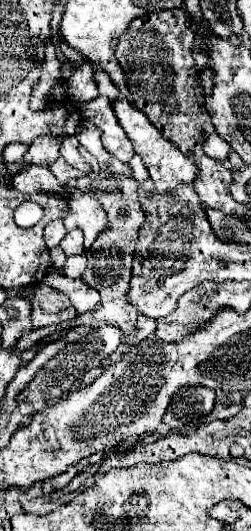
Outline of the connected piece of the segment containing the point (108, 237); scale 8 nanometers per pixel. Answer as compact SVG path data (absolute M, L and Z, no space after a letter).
M101 171L101 173L93 173L93 175L86 175L77 179L76 188L86 193L91 191L101 201L101 205L107 213L111 231L101 231L99 237L95 239L93 247L87 249L87 259L89 261L87 261L87 269L83 273L85 283L95 287L101 293L99 308L92 312L91 316L77 316L77 319L65 322L65 328L85 325L85 323L91 323L92 327L96 327L98 323L99 325L107 323L121 329L124 335L137 335L137 313L133 311L133 305L127 303L135 241L137 241L139 227L145 221L145 213L141 211L141 203L139 203L139 197L137 197L135 179Z

